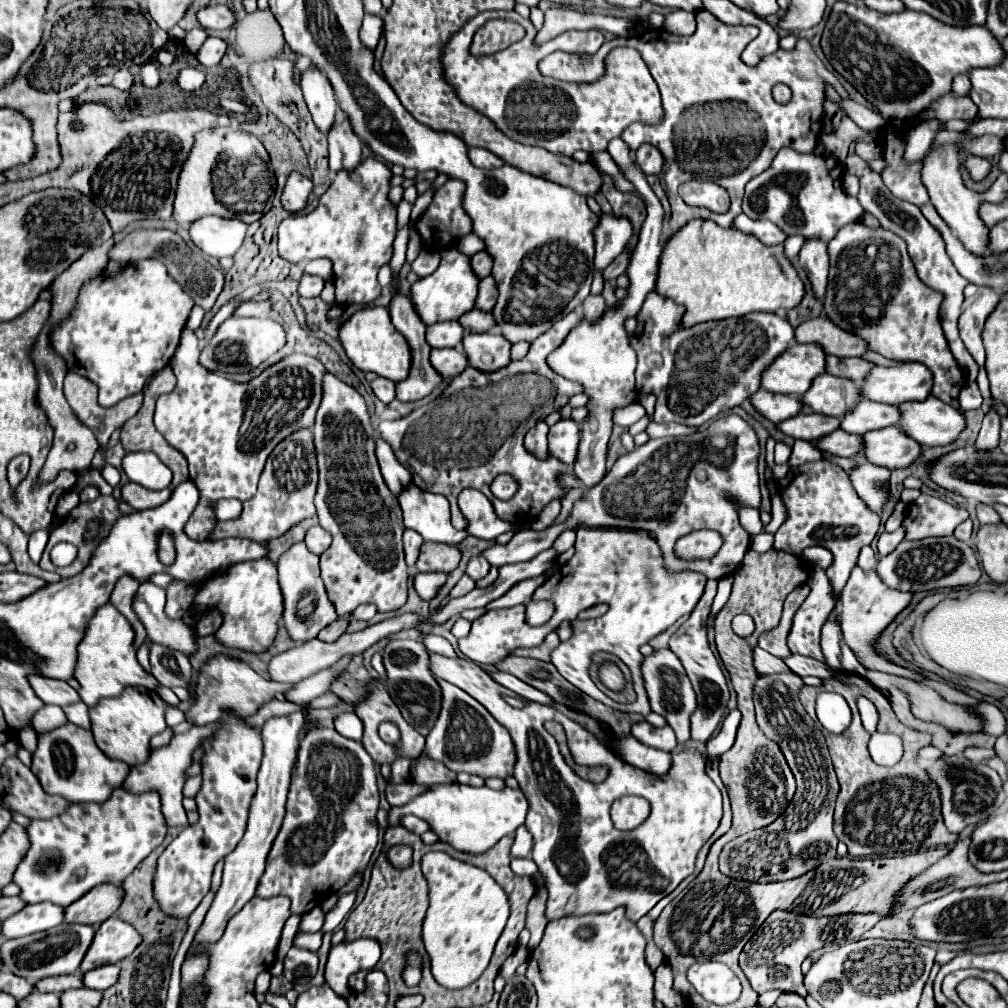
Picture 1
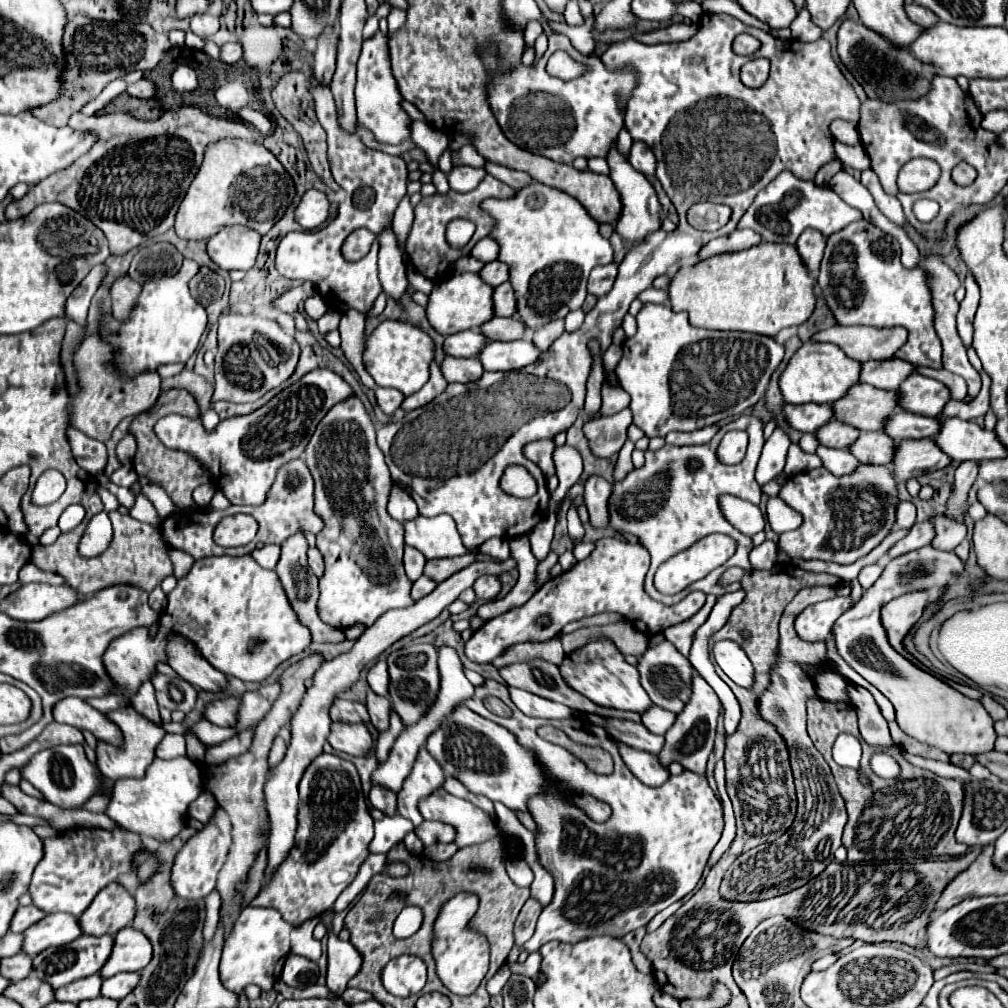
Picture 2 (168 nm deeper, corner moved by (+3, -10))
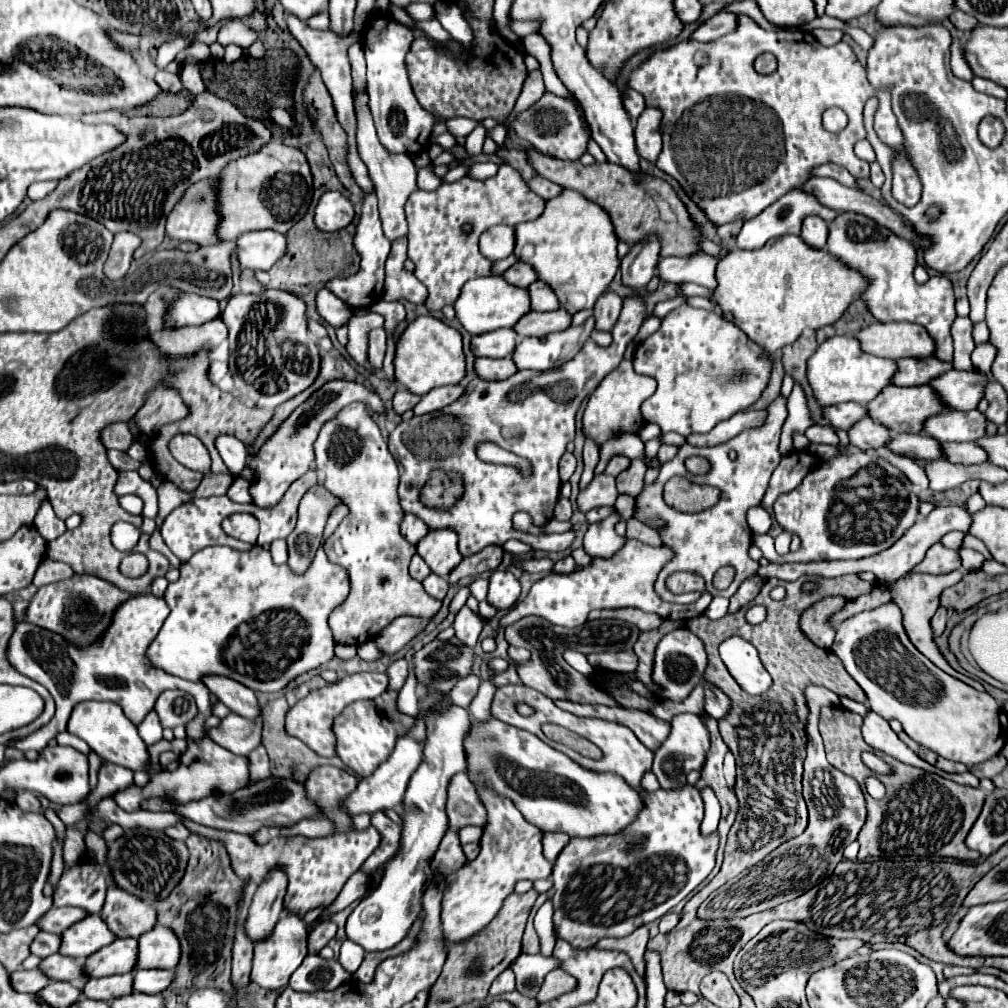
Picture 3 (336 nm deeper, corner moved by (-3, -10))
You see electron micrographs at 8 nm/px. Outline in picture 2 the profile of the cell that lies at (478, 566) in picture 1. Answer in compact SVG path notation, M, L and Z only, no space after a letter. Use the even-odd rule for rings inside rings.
M480 576L472 588L478 600L490 600L500 592L500 580L496 576Z

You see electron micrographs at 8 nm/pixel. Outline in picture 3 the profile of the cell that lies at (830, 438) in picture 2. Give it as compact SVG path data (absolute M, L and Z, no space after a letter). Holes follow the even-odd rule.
M872 418L860 420L856 426L852 426L852 430L848 430L848 436L850 444L854 444L860 450L880 448L892 440L892 432L886 426L880 426L880 422Z

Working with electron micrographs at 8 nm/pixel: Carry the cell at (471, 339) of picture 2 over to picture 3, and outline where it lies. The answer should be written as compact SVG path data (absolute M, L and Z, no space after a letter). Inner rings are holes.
M510 328L494 330L492 334L480 334L472 338L472 352L474 356L488 356L488 358L506 358L512 356L516 348L518 334Z

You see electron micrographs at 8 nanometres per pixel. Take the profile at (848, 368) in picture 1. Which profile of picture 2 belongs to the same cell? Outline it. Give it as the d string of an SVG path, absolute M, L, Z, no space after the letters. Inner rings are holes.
M888 358L880 362L864 362L860 382L880 390L896 390L900 382L912 372L914 372L912 364L904 360L896 360L896 358Z

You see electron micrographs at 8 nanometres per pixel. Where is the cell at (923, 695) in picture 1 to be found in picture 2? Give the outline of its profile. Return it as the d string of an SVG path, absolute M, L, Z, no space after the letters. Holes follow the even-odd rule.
M924 546L902 554L890 560L882 576L868 590L864 590L862 600L836 620L834 636L840 656L894 704L896 722L908 736L936 746L948 754L980 754L990 752L996 740L994 720L988 716L982 704L952 690L946 682L920 670L910 660L892 650L880 624L880 606L886 602L914 590L940 590L952 586L962 574L964 564L954 552L942 552L932 546Z

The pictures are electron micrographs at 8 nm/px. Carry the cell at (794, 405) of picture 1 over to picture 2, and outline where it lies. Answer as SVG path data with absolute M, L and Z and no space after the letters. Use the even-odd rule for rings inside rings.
M784 404L782 408L786 422L800 432L816 432L832 418L830 404Z

